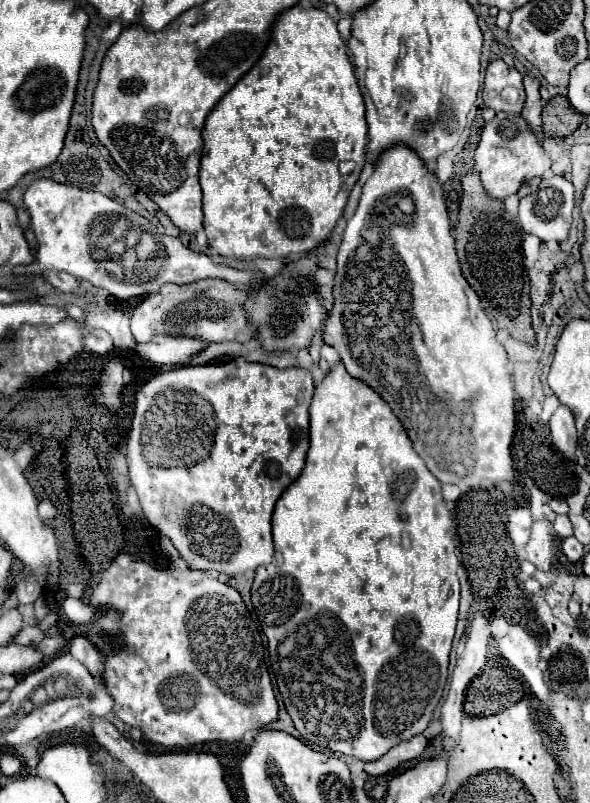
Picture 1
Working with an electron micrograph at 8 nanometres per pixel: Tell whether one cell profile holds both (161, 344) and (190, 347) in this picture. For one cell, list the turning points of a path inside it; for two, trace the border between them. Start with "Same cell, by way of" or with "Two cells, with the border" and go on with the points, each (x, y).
Same cell, by way of (176, 348)

